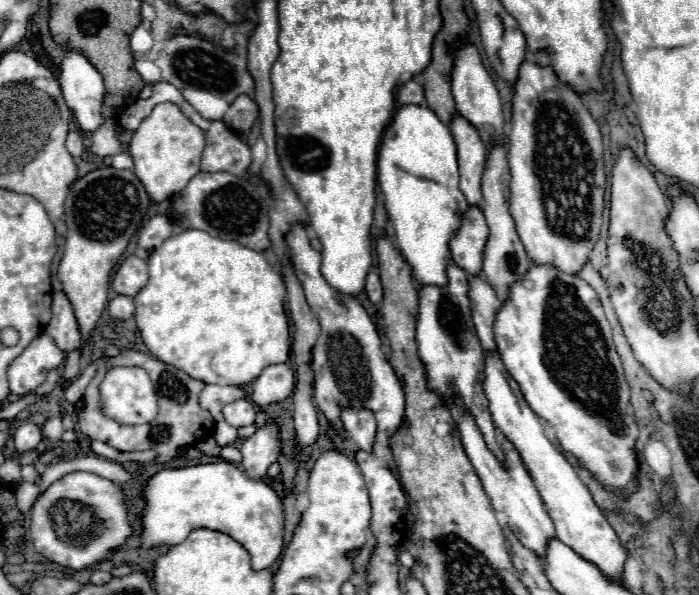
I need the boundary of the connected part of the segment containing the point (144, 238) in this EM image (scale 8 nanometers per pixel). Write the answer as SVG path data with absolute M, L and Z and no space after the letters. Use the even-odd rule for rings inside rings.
M157 214L145 222L145 226L137 234L137 246L145 250L153 250L161 246L173 232L173 222L169 216Z

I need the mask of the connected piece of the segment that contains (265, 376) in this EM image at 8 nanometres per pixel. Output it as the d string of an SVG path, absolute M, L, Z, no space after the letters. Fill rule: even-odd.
M289 364L267 366L261 376L253 382L251 400L257 406L267 406L273 402L283 402L293 394L295 370Z

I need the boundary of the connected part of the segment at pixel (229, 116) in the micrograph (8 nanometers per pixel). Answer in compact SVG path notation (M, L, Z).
M239 96L231 104L231 108L229 108L229 112L225 114L223 120L235 132L239 132L241 136L247 136L251 126L253 126L253 122L257 120L257 116L259 116L257 102L253 98L249 98L249 96Z

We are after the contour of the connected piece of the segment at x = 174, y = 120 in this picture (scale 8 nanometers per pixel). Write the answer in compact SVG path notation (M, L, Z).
M159 104L149 118L142 121L131 138L134 173L145 184L153 202L163 202L171 194L181 192L185 184L199 172L205 150L205 134L191 120L187 120L175 104Z

